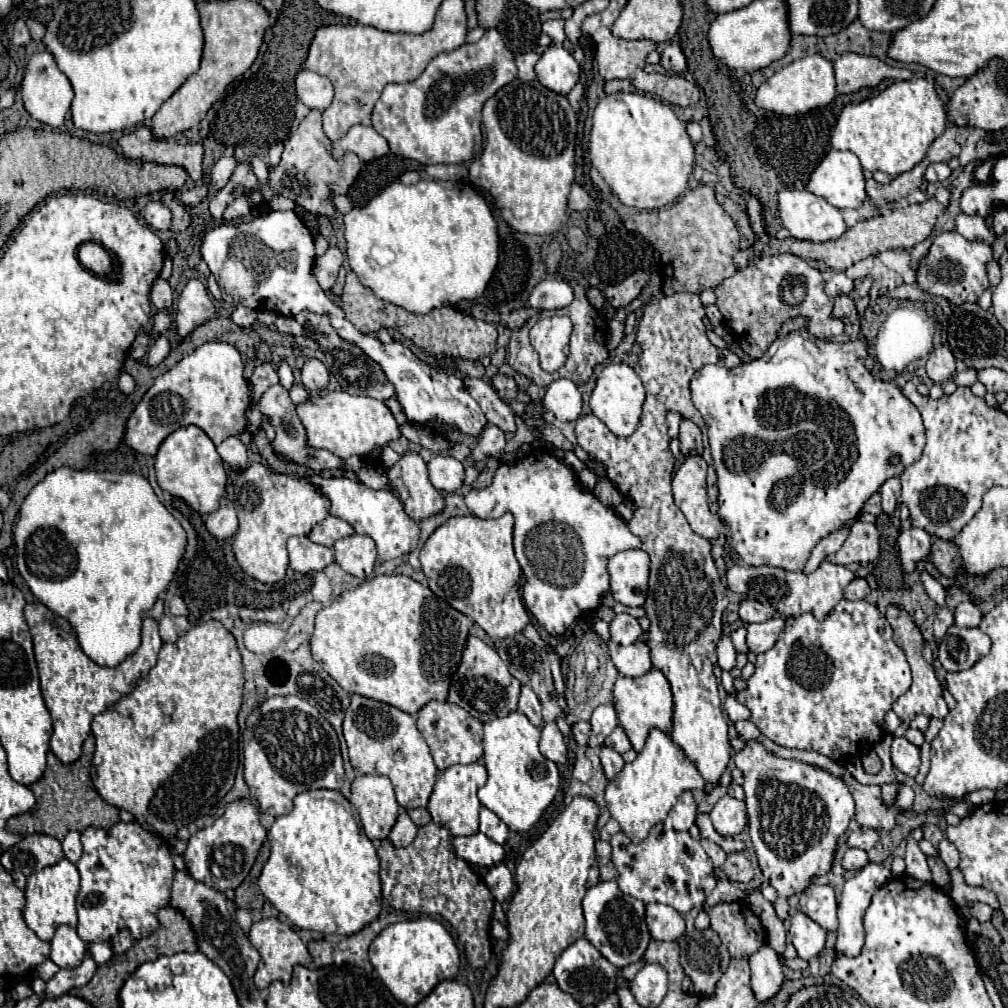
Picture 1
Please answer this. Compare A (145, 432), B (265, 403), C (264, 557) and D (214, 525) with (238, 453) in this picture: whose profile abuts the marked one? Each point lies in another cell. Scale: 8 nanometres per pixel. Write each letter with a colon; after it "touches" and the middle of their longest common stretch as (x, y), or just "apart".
A: touches (226, 438)
B: apart
C: touches (246, 468)
D: apart

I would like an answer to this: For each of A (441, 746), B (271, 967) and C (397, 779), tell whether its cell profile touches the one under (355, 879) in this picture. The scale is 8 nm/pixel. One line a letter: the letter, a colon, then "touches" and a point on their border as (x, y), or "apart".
A: apart
B: touches (292, 925)
C: apart

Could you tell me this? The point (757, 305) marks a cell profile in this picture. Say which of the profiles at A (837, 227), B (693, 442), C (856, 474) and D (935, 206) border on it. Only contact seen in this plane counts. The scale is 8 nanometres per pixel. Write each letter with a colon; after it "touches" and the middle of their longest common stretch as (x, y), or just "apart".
A: apart
B: apart
C: touches (815, 336)
D: touches (782, 253)

